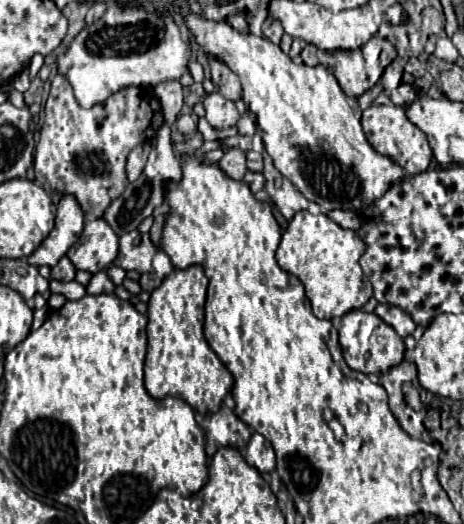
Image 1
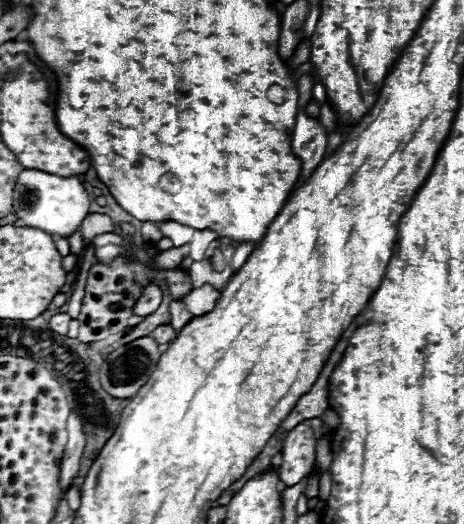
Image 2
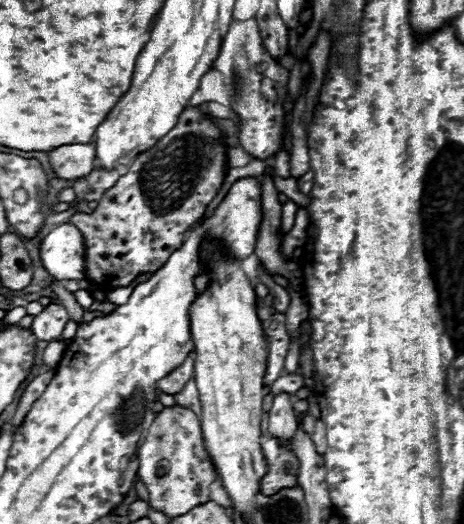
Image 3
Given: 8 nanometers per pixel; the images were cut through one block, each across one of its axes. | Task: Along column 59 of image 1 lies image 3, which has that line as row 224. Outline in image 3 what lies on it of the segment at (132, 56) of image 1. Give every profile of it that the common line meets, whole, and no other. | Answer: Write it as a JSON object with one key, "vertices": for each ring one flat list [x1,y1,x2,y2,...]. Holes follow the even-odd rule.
{"vertices":[[72,223,58,224,40,244,42,264,56,280,82,280,84,253,84,238]]}

